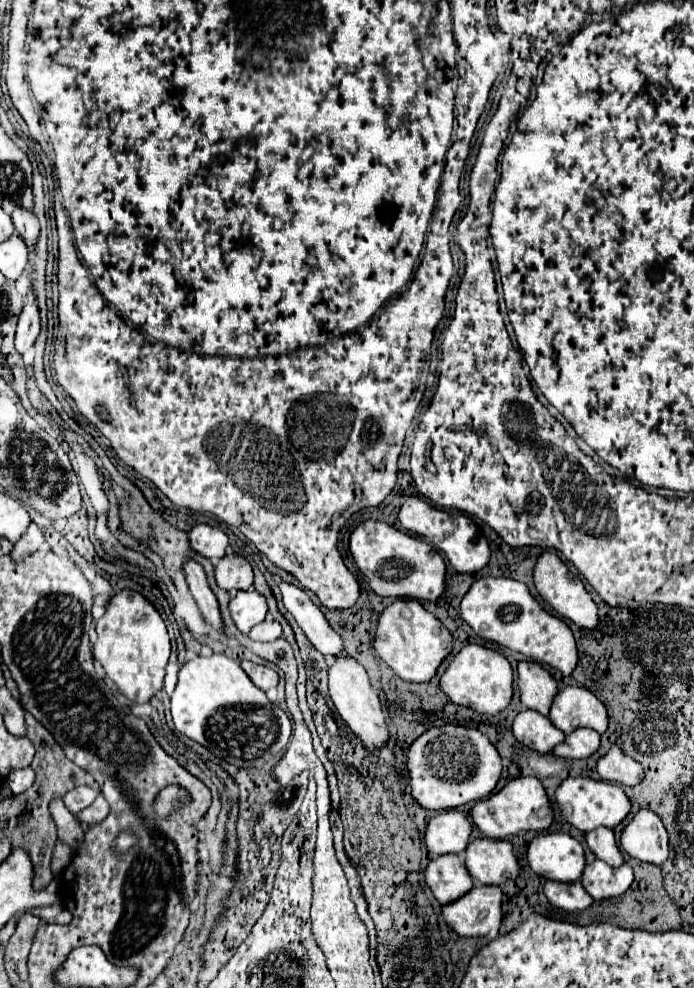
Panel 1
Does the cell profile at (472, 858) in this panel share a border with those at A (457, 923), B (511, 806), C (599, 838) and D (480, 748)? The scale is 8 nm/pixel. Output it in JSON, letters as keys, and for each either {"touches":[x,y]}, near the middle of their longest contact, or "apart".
{"A":{"touches":[487,884]},"B":{"touches":[496,838]},"C":"apart","D":"apart"}

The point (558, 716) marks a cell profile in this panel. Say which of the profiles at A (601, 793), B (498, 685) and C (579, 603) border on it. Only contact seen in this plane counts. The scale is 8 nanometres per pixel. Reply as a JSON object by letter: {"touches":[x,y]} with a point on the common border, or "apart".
{"A":"apart","B":"apart","C":"apart"}

